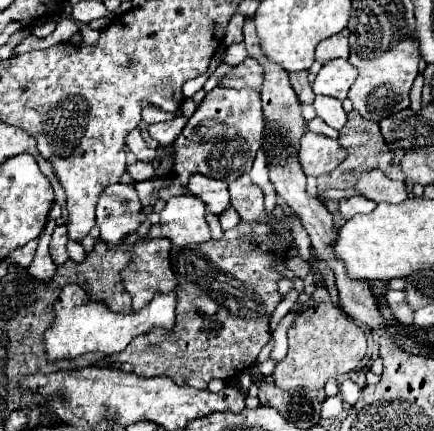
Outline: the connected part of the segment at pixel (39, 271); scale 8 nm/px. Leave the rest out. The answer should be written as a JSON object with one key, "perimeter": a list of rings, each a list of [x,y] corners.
{"perimeter":[[[49,220],[39,236],[39,248],[37,248],[37,254],[31,262],[31,266],[27,268],[29,276],[35,280],[35,282],[41,282],[41,284],[49,284],[51,278],[55,276],[55,270],[57,266],[53,264],[51,256],[49,256],[49,240],[51,240],[51,234],[53,234],[53,228],[55,228],[55,220]]]}

